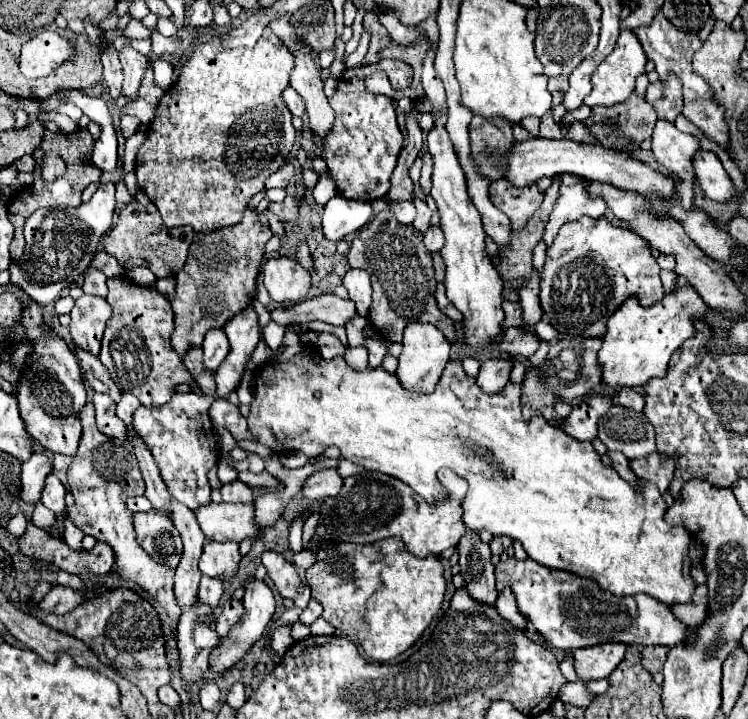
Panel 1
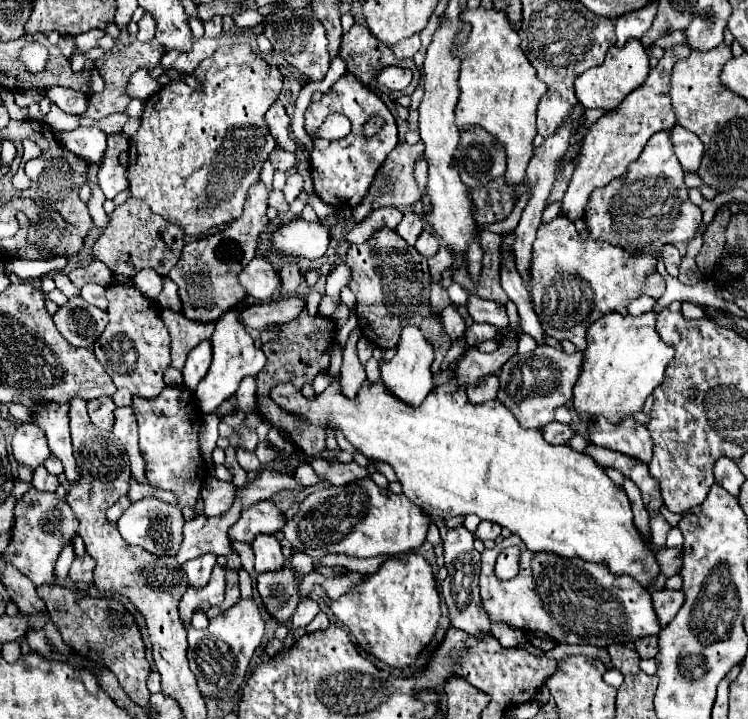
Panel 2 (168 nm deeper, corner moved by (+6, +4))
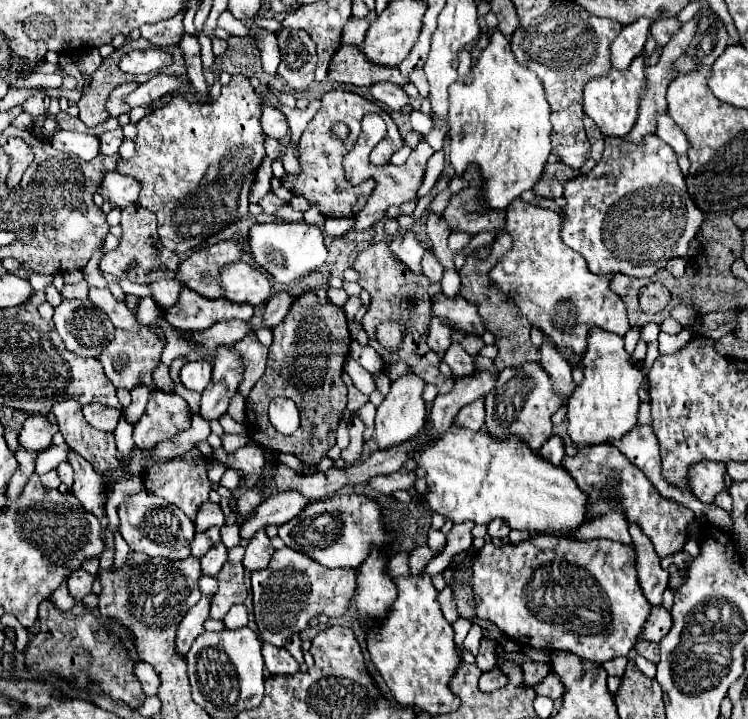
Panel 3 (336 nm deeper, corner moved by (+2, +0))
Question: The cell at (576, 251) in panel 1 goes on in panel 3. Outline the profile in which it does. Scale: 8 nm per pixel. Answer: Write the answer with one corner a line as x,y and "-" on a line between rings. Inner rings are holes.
516,198
508,208
506,208
506,232
512,236
514,244
512,250
506,252
496,266
490,270
492,282
510,298
514,298
518,310
522,316
528,318
530,324
542,328
546,336
550,336
558,346
570,348
576,356
584,356
586,352
586,336
588,332
598,326
604,330
610,330
618,336
624,336
630,330
630,322
626,316
626,304
624,300
610,290
610,274
594,274
588,270
586,260
570,250
562,238
560,238
560,216
554,210
548,208
538,208
522,202
522,198

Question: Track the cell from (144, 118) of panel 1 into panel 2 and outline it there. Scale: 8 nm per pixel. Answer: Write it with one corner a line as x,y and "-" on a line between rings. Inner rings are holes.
112,114
102,118
100,122
90,122
90,118
82,118
80,116
80,126
96,126
100,128
104,134
112,134
112,132
122,132
124,124
128,122
128,114

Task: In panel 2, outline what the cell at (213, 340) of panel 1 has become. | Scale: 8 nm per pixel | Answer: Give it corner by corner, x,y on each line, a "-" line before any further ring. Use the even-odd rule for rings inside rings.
200,342
186,358
186,364
182,368
184,384
188,390
196,390
198,382
206,376
206,370
210,368
210,342

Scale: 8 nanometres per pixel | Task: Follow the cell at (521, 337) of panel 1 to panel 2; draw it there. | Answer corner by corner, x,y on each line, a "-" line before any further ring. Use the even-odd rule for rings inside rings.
472,324
466,328
466,344
478,346
484,340
496,338
496,334
498,334
498,328
490,326
490,324

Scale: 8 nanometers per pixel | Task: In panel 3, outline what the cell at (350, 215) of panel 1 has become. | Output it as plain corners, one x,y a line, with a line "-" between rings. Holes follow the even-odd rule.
288,222
288,224
254,224
250,228
250,248
254,260
260,268
270,272
276,282
290,284
296,278
302,278
316,268
320,268
326,258
328,250
324,246
324,236
318,226
306,222

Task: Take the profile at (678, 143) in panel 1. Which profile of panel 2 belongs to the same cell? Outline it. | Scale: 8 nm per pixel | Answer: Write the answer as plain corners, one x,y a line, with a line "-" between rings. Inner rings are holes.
658,132
650,138
642,154
628,166
624,186
604,186
590,194
584,224
586,232
580,232
582,240
608,242
630,254
656,254
666,244
690,242
696,236
702,212
688,198
684,170
678,166
678,158
674,158
668,132

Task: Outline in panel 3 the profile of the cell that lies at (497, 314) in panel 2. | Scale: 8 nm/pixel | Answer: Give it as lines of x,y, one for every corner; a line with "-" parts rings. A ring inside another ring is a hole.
438,292
436,296
432,296
432,314
450,322
456,330
472,332
478,336
486,332
486,326
482,322
478,306
468,302
462,296
446,298
446,294

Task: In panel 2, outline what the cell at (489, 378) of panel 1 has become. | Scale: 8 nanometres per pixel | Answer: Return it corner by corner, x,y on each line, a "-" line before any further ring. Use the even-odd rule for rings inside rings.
490,376
482,382
476,382
474,386
468,386
466,388
466,394
468,394
468,402
470,404
484,404
488,400
496,399
498,392
498,378
496,376

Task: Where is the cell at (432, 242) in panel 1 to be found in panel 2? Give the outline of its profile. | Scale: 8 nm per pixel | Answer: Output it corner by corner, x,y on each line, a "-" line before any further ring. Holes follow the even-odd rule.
424,230
416,242
416,250
424,256
424,258
432,258
438,252
438,240
432,236
430,230

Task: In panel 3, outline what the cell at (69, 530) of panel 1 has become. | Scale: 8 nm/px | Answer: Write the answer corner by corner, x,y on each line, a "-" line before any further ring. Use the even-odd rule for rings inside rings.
58,586
58,590
54,590
52,594
52,600
60,610
70,610
74,606
74,598
70,598
68,586

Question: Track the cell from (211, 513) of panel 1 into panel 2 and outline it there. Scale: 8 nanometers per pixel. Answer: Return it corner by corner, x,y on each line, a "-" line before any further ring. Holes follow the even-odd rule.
264,500
254,506
248,506
242,512
240,520
228,530
228,534
232,540
252,542
258,534
276,534
284,526
284,522
284,512
280,512
274,502

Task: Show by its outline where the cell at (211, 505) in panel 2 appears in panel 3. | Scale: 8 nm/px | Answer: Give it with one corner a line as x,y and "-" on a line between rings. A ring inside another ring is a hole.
212,500
204,502
202,508
198,510
198,518
196,518
196,530
206,530
210,526
224,526
226,524
226,516
224,510
220,508
220,504
214,504

